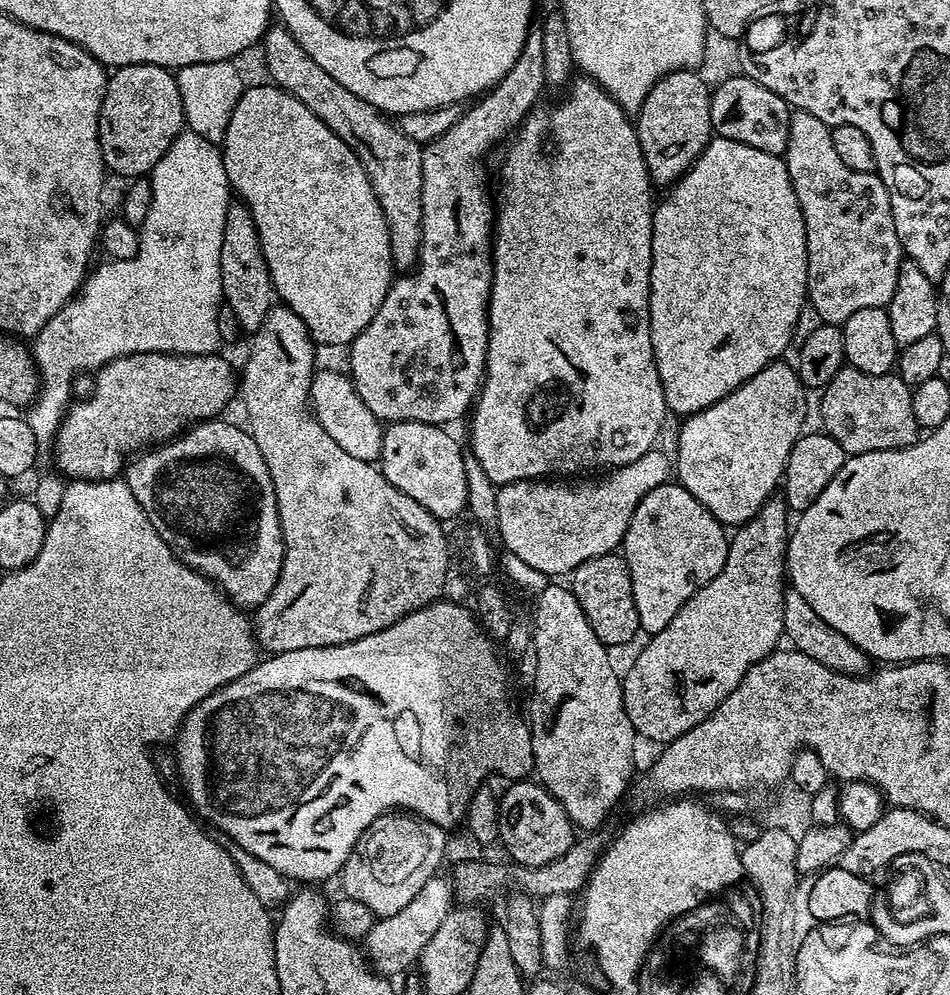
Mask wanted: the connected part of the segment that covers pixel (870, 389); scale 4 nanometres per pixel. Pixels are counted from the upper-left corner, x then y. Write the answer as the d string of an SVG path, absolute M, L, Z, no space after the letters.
M845 366L819 393L823 431L842 446L845 454L857 456L874 450L898 450L916 443L922 435L914 418L912 388L895 374L866 374Z

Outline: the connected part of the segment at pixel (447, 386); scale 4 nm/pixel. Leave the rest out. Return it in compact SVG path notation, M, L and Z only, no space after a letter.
M533 26L528 30L528 37L522 46L522 54L518 54L518 62L506 74L506 78L489 88L487 93L471 105L472 109L461 111L458 122L446 130L440 138L434 138L429 144L423 145L422 156L422 242L420 243L420 258L416 262L415 269L399 278L393 279L388 287L386 298L382 298L382 306L378 306L378 314L352 339L348 352L347 375L356 388L358 398L370 406L370 414L377 416L381 422L395 422L398 420L413 420L414 422L426 422L427 424L438 424L441 426L452 426L455 420L460 420L469 413L474 401L480 391L480 385L484 379L484 363L488 353L488 295L492 289L492 237L494 235L494 196L488 193L488 176L484 173L484 159L488 151L496 143L507 141L510 134L516 129L528 113L537 107L539 98L546 92L544 79L546 68L542 66L542 30Z

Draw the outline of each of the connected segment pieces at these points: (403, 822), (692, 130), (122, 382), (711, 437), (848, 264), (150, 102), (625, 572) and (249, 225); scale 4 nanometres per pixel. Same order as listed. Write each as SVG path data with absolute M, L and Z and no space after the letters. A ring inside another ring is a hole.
M393 810L374 818L338 873L338 881L344 887L343 895L368 906L373 917L398 914L398 910L407 906L414 894L441 871L448 836L445 829L403 810Z
M681 70L666 74L646 94L634 123L642 154L646 158L646 170L653 185L671 186L687 172L713 139L710 122L712 93L699 71Z
M147 352L104 364L95 373L90 396L73 401L64 413L52 444L57 471L70 480L115 479L127 463L126 455L165 443L186 425L219 417L238 390L237 375L222 357Z
M773 362L767 364L762 371L754 374L742 386L738 386L714 406L696 412L687 417L676 436L676 456L674 452L674 476L680 485L710 514L719 524L739 526L746 523L764 503L773 497L772 492L781 487L784 479L784 467L790 458L790 450L794 450L794 442L805 431L804 395L806 389L799 374L791 363Z
M793 111L790 118L788 149L782 157L788 167L794 194L798 194L798 206L802 206L802 218L806 226L806 250L808 251L807 303L820 315L825 324L843 326L850 314L858 310L887 308L894 298L894 286L898 286L898 270L902 263L900 239L894 230L894 214L890 194L875 172L859 172L845 166L834 150L832 129L818 122L814 114Z
M131 64L117 68L108 77L98 122L100 149L109 173L144 178L166 154L170 142L185 131L182 94L175 75L157 64Z
M607 552L598 558L590 558L582 562L570 574L570 587L574 598L578 598L578 606L582 606L582 614L586 614L586 622L590 622L590 630L598 634L598 638L609 649L615 650L619 644L628 644L640 632L638 610L634 606L634 586L630 578L630 570L623 555L616 552Z
M229 203L226 210L226 230L222 230L222 300L237 316L237 322L245 333L253 334L262 326L264 319L274 305L272 279L266 266L266 258L262 254L260 239L252 216L243 203Z

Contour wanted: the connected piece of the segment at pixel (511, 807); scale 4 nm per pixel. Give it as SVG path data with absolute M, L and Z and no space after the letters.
M525 778L507 785L504 796L499 797L500 827L499 843L504 844L508 851L507 859L515 862L521 868L546 866L546 862L554 862L554 858L562 858L566 850L574 842L574 825L562 806L544 788L544 785L532 778Z

